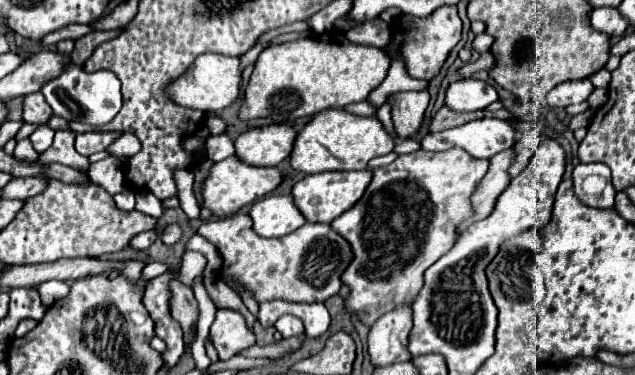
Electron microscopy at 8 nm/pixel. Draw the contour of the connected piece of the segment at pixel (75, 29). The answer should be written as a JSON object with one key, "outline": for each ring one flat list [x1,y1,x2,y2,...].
{"outline":[[70,24,58,29,58,31,54,31,54,33,50,33,48,37,44,37,42,45,48,47,48,45,56,45,58,41,64,41,64,39,80,39,82,35,86,35,90,31,92,31,92,27,88,27,88,25]]}

